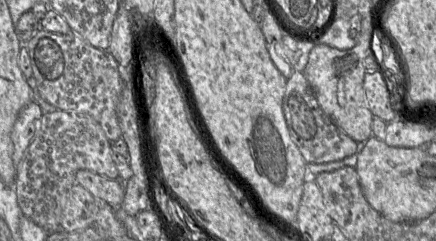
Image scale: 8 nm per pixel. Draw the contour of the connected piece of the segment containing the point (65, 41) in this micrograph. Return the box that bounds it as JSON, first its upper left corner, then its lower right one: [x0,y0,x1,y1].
[23,29,122,142]

